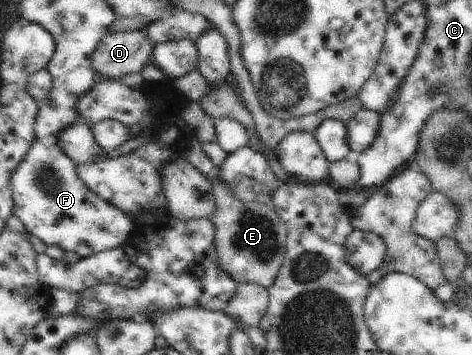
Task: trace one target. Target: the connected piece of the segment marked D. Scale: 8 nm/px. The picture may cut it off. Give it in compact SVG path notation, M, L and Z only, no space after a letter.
M132 30L106 34L98 43L92 55L92 69L95 69L104 79L124 81L124 76L141 72L150 63L156 43L148 39L145 30Z

